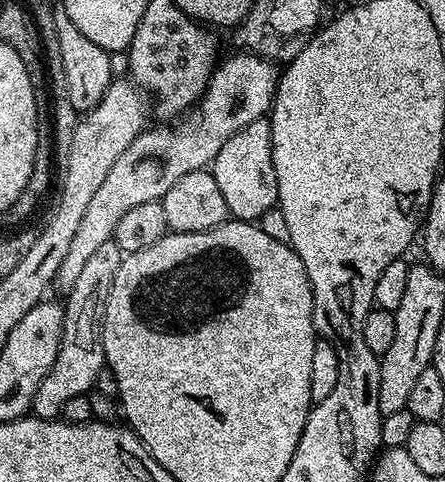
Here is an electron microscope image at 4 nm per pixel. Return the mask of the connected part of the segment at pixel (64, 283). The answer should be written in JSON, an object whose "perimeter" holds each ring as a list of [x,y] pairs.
{"perimeter":[[[247,51],[233,54],[225,61],[223,58],[212,70],[212,78],[200,96],[198,107],[183,114],[175,123],[160,123],[157,129],[145,128],[134,143],[114,159],[114,167],[110,167],[98,191],[94,191],[78,232],[70,242],[70,251],[66,251],[66,259],[62,259],[62,265],[58,267],[54,285],[57,290],[61,289],[61,294],[66,295],[72,290],[82,266],[94,256],[94,251],[98,251],[102,243],[113,240],[122,215],[126,215],[130,207],[158,201],[174,187],[174,183],[178,183],[178,179],[182,179],[182,175],[208,169],[230,135],[242,131],[242,127],[254,123],[254,119],[271,114],[281,74],[278,65],[276,69],[277,62]]]}

